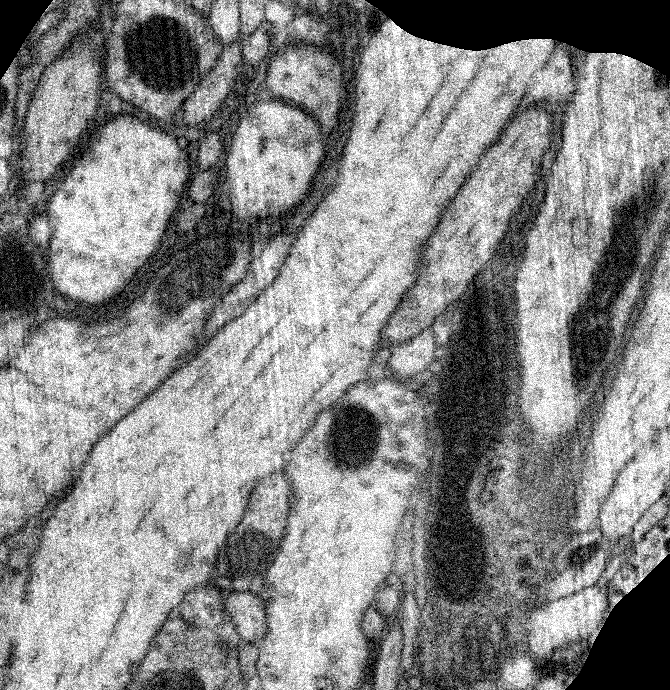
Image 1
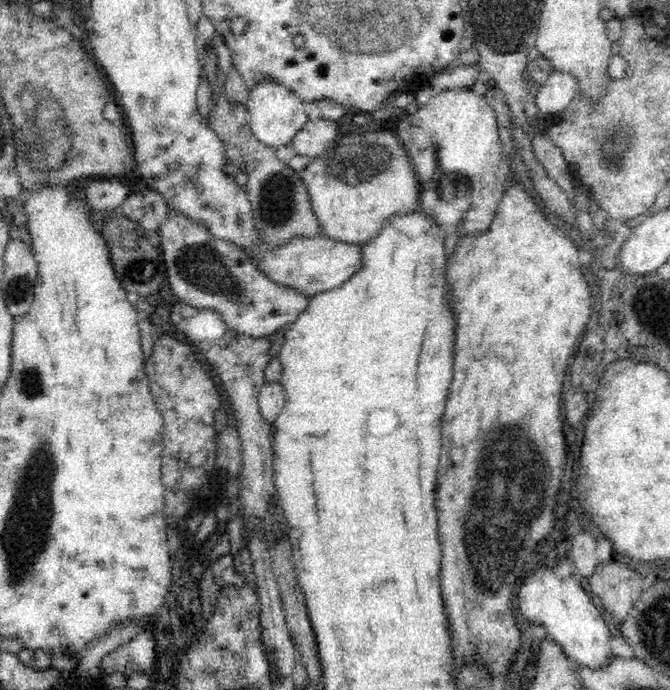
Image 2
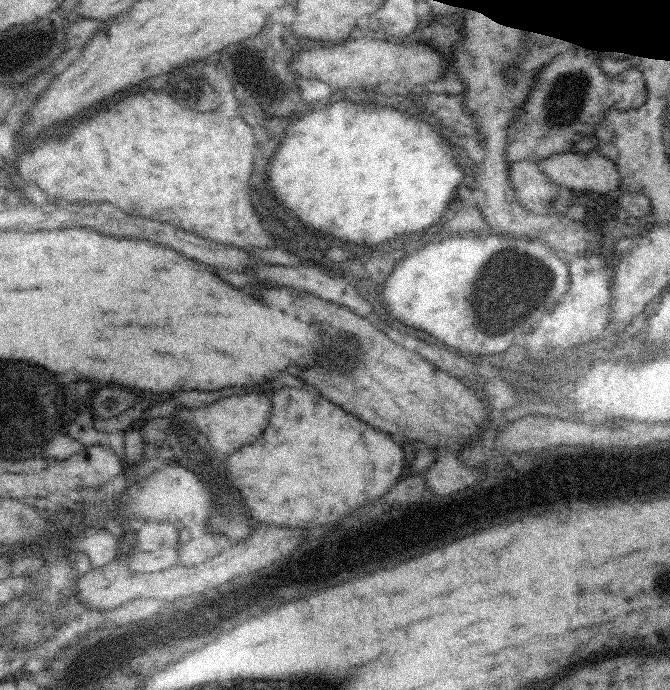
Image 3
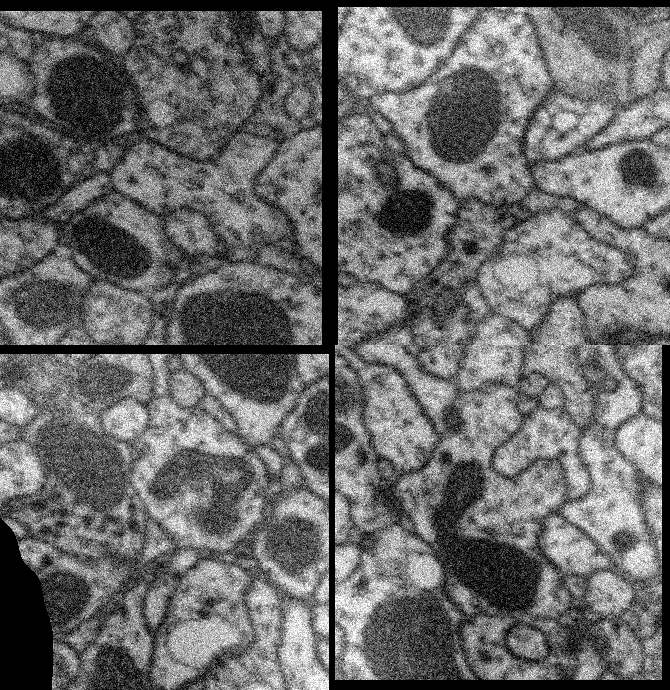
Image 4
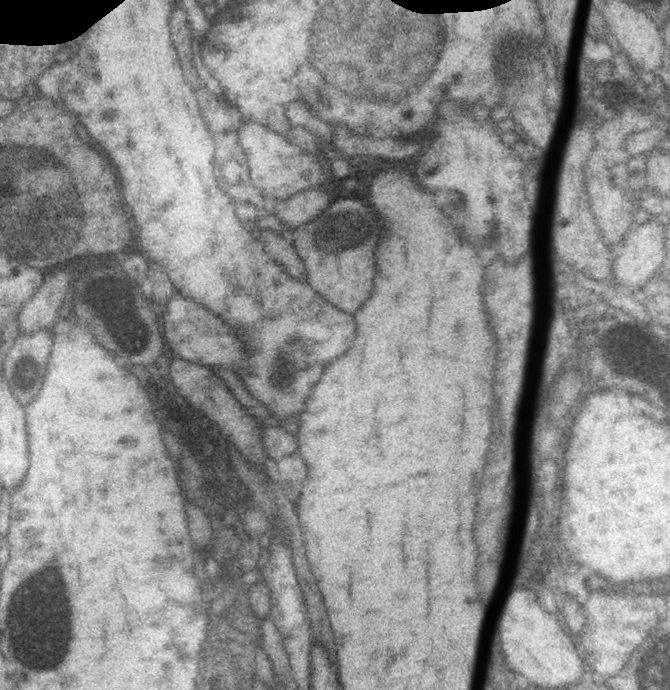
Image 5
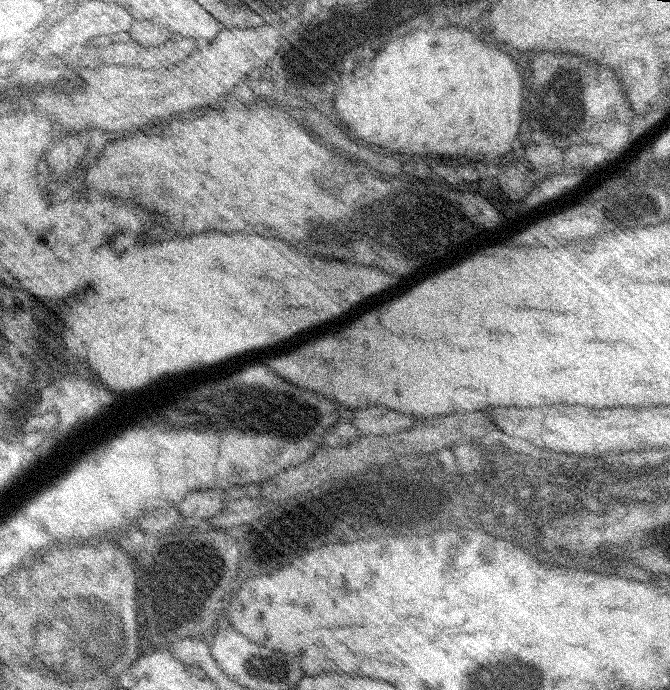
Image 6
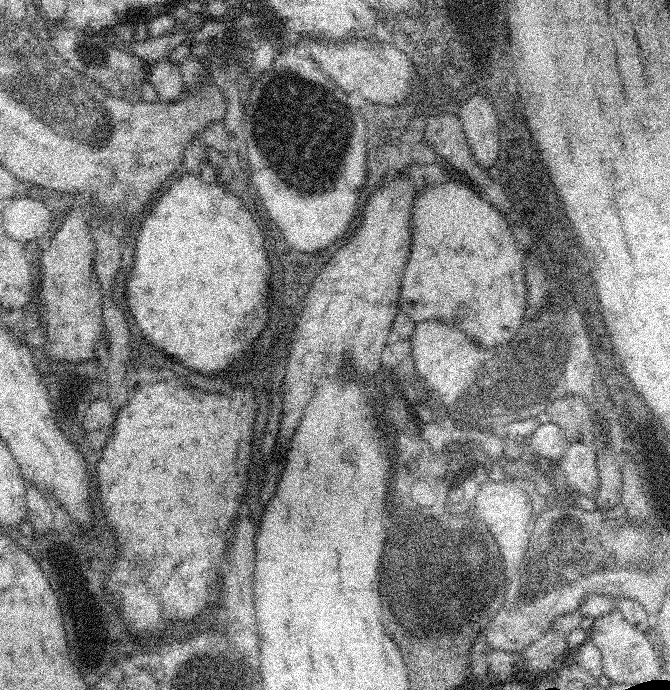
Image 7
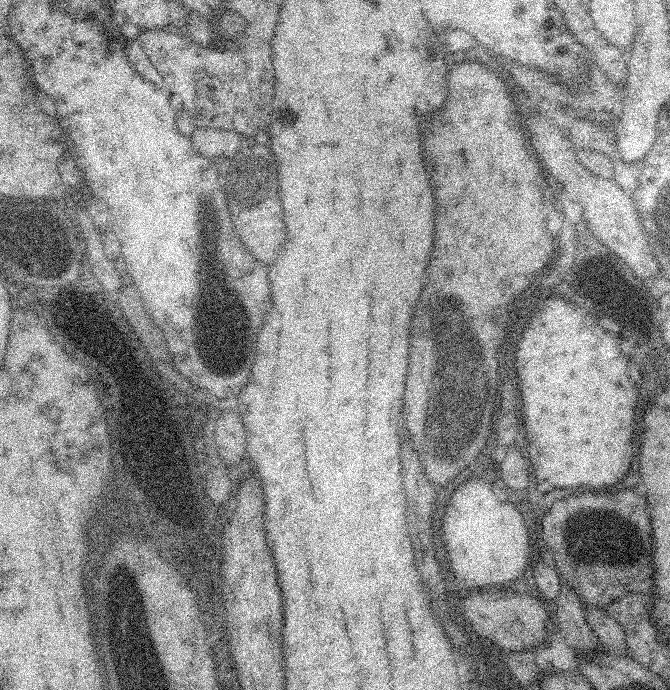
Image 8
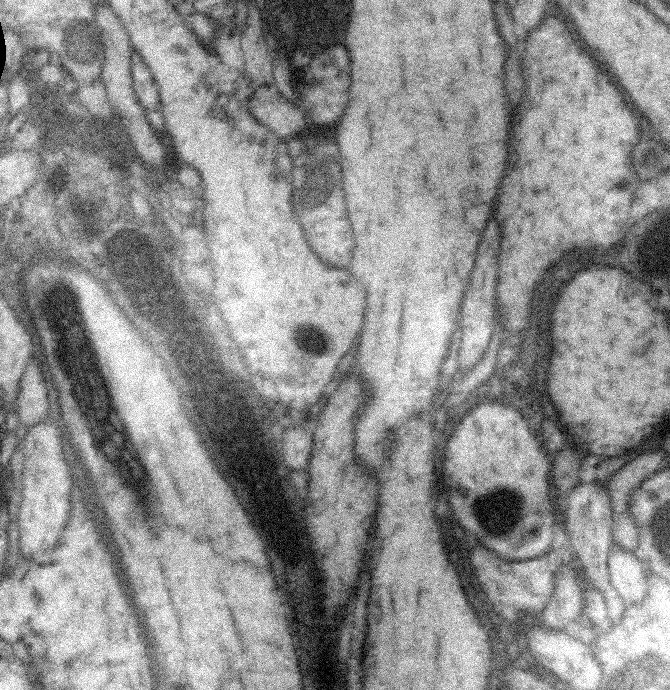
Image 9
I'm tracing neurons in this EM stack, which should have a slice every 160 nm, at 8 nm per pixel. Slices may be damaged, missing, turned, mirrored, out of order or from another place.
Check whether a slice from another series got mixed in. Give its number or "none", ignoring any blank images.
4

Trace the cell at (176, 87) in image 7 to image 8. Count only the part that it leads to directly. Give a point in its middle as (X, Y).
(610, 634)

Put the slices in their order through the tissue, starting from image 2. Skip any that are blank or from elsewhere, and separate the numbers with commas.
2, 5, 6, 8, 1, 9, 3, 7

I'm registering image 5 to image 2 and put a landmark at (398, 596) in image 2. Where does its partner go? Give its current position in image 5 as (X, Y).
(429, 657)

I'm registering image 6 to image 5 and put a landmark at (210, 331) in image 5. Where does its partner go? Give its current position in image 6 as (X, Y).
(216, 473)

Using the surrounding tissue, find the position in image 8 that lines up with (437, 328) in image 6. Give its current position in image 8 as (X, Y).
(325, 468)

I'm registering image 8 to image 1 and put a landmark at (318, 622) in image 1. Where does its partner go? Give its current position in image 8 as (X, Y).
(146, 177)

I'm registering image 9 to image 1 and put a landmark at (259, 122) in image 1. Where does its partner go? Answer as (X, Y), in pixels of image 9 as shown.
(554, 534)

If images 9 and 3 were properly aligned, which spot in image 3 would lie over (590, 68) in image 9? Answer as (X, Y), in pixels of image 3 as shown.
(95, 137)

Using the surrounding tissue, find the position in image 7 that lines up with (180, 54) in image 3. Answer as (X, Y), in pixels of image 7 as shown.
(71, 440)

